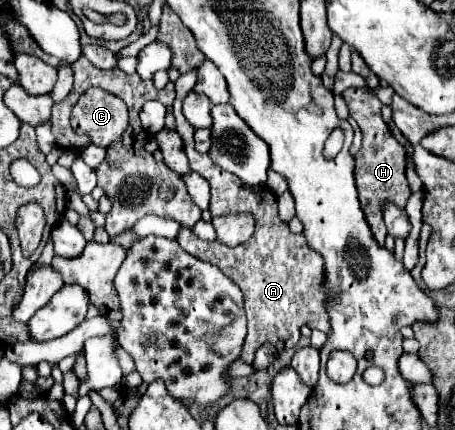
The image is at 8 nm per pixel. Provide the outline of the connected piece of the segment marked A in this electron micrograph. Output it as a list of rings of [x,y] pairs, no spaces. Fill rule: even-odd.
[[[197,72],[181,74],[175,82],[177,98],[173,102],[173,114],[177,120],[177,134],[183,140],[185,154],[189,156],[191,170],[199,172],[207,182],[211,184],[211,214],[239,214],[239,212],[251,212],[255,216],[255,234],[249,242],[239,244],[235,248],[217,244],[217,242],[203,242],[187,228],[181,228],[177,242],[193,254],[195,258],[201,258],[205,262],[215,264],[227,278],[231,278],[243,292],[245,300],[245,312],[247,312],[247,338],[243,344],[241,360],[253,362],[253,354],[259,346],[265,342],[273,344],[279,352],[297,346],[299,342],[299,328],[307,324],[309,328],[317,328],[325,334],[331,332],[329,314],[327,314],[327,300],[329,300],[329,288],[325,286],[325,268],[323,258],[315,254],[313,248],[309,248],[303,234],[293,234],[285,222],[277,216],[277,200],[275,194],[267,186],[247,186],[235,174],[227,170],[219,170],[207,154],[199,154],[195,150],[195,142],[191,138],[193,128],[187,122],[187,118],[181,112],[181,102],[187,96],[187,92],[193,90],[197,82]]]

